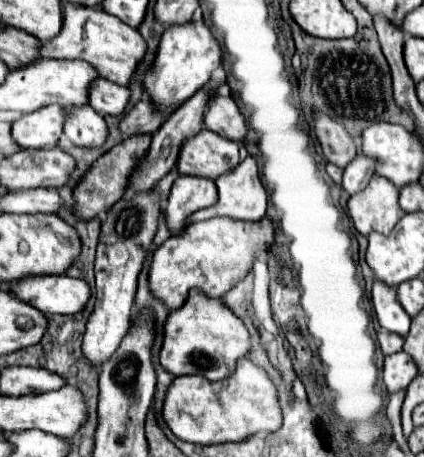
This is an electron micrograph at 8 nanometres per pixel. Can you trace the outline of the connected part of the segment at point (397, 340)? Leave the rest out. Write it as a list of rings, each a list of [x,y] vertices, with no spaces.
[[[382,330],[382,332],[378,332],[378,344],[380,344],[384,356],[388,356],[388,354],[394,354],[394,352],[400,352],[402,350],[404,338],[402,336],[394,336],[392,332]]]

